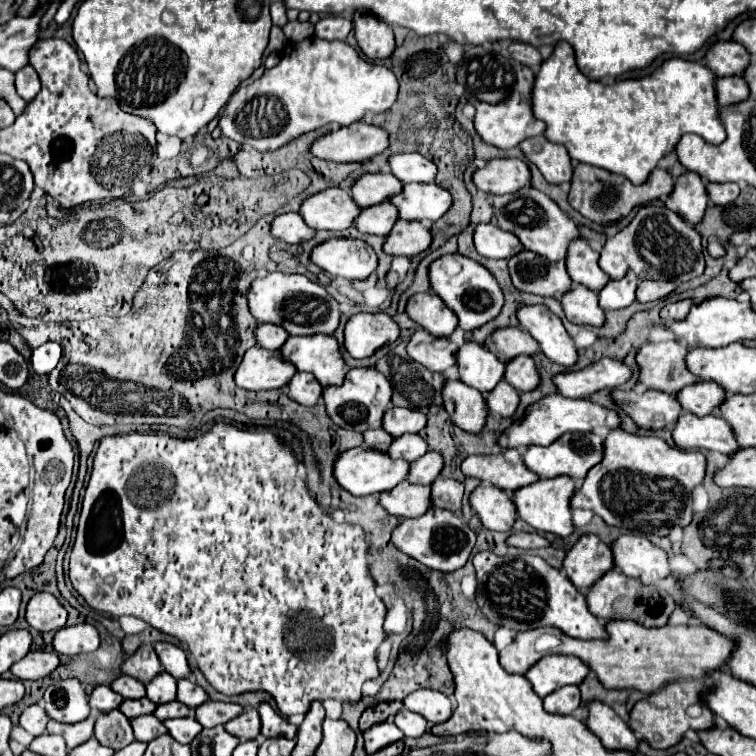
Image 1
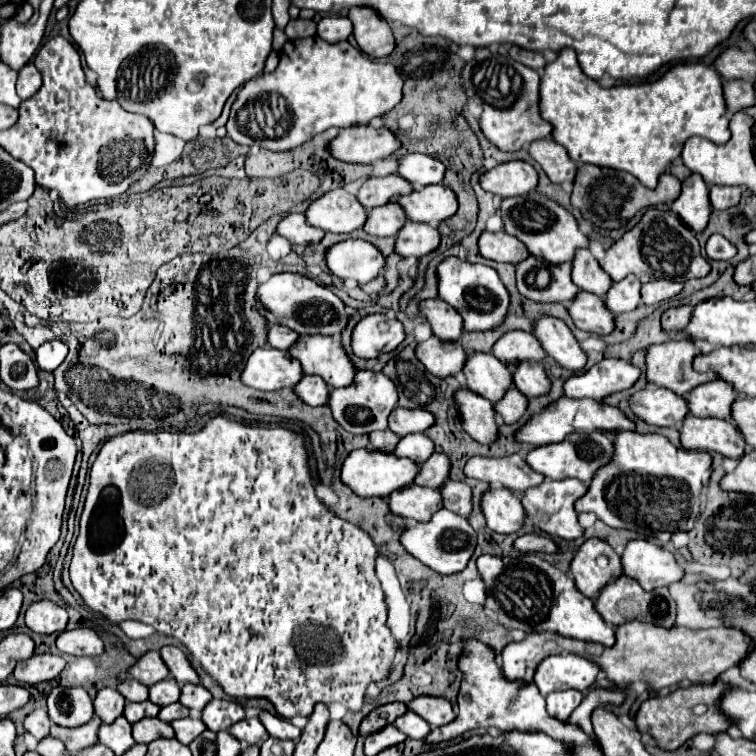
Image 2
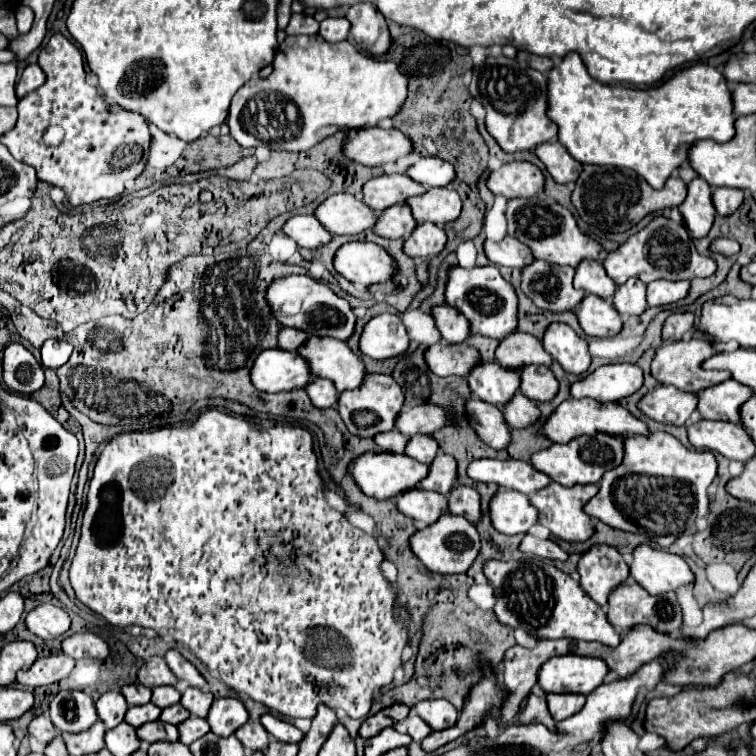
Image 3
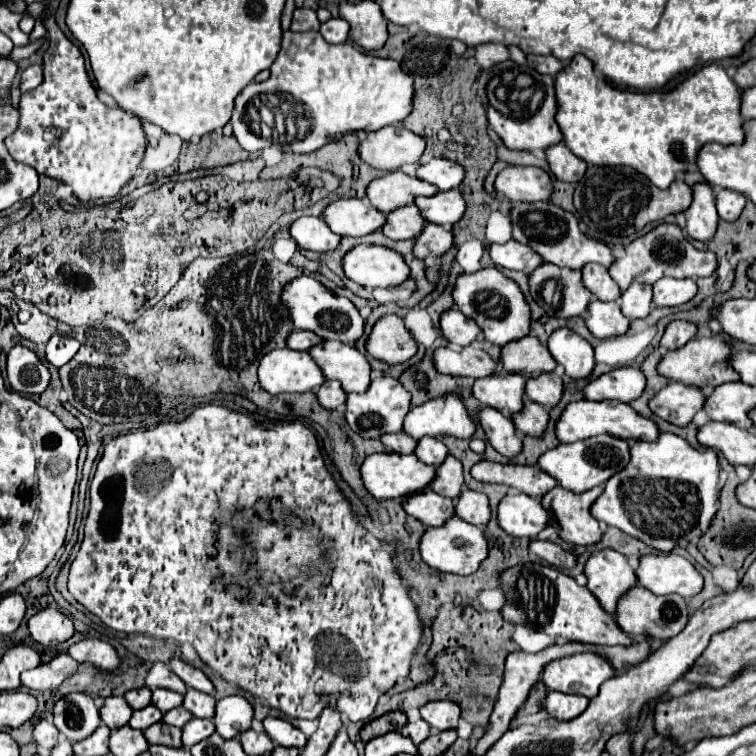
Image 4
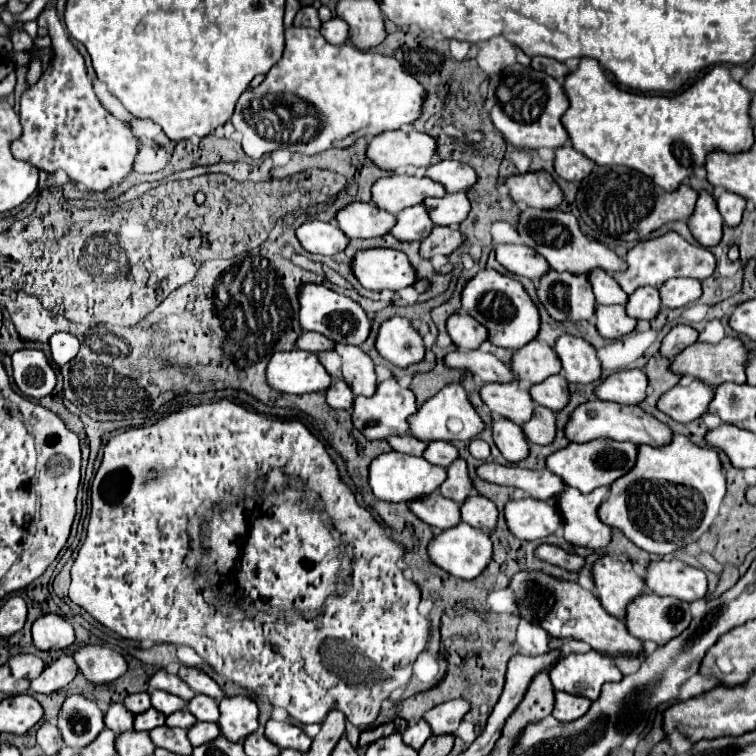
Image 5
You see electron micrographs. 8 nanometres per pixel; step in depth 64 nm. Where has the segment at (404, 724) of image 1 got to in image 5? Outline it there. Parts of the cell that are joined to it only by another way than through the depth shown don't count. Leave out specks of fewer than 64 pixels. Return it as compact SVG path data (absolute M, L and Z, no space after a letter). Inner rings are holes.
M420 720L416 724L410 724L404 732L402 732L402 740L404 744L412 746L414 750L420 750L422 744L432 736L432 730L428 728L428 722L426 720Z

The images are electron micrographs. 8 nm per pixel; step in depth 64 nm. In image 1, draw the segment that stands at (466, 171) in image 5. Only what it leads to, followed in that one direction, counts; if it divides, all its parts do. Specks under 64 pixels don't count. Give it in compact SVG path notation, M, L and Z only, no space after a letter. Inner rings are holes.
M396 154L390 156L390 168L392 174L404 182L434 182L436 178L436 164L428 158L424 158L422 154Z

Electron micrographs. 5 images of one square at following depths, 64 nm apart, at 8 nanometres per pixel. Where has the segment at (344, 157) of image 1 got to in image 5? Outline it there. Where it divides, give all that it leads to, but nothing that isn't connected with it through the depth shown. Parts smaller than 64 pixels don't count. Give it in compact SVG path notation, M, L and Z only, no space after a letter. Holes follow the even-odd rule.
M414 126L398 132L384 132L372 138L368 146L370 160L384 170L402 170L404 166L428 168L436 154L436 140Z

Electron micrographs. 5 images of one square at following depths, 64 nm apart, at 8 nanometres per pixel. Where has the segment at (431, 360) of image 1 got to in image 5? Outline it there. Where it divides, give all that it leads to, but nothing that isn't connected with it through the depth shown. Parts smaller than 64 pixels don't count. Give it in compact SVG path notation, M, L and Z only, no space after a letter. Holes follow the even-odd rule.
M472 350L472 352L450 352L444 360L448 366L452 368L462 368L462 370L470 370L474 376L478 376L484 384L490 382L512 382L516 380L514 372L510 370L510 366L506 366L504 362L500 362L494 354L490 352L482 352L482 350Z

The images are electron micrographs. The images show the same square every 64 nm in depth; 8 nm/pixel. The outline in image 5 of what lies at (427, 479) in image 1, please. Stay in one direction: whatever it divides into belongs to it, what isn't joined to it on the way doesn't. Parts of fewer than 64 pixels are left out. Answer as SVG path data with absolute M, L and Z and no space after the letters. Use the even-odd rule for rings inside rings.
M456 460L456 464L452 464L452 468L448 468L448 480L440 486L442 496L464 504L464 500L474 492L472 486L472 478L468 474L468 464L466 460Z

